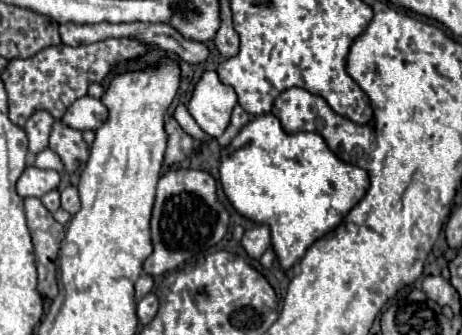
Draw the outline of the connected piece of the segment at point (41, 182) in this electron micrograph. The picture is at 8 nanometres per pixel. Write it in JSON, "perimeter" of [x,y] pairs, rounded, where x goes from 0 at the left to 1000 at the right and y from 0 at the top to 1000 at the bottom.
{"perimeter":[[[61,496],[48,525],[35,543],[35,573],[56,591],[56,585],[95,585],[100,573],[126,561],[130,549],[130,519],[121,507],[87,507],[78,496]]]}

